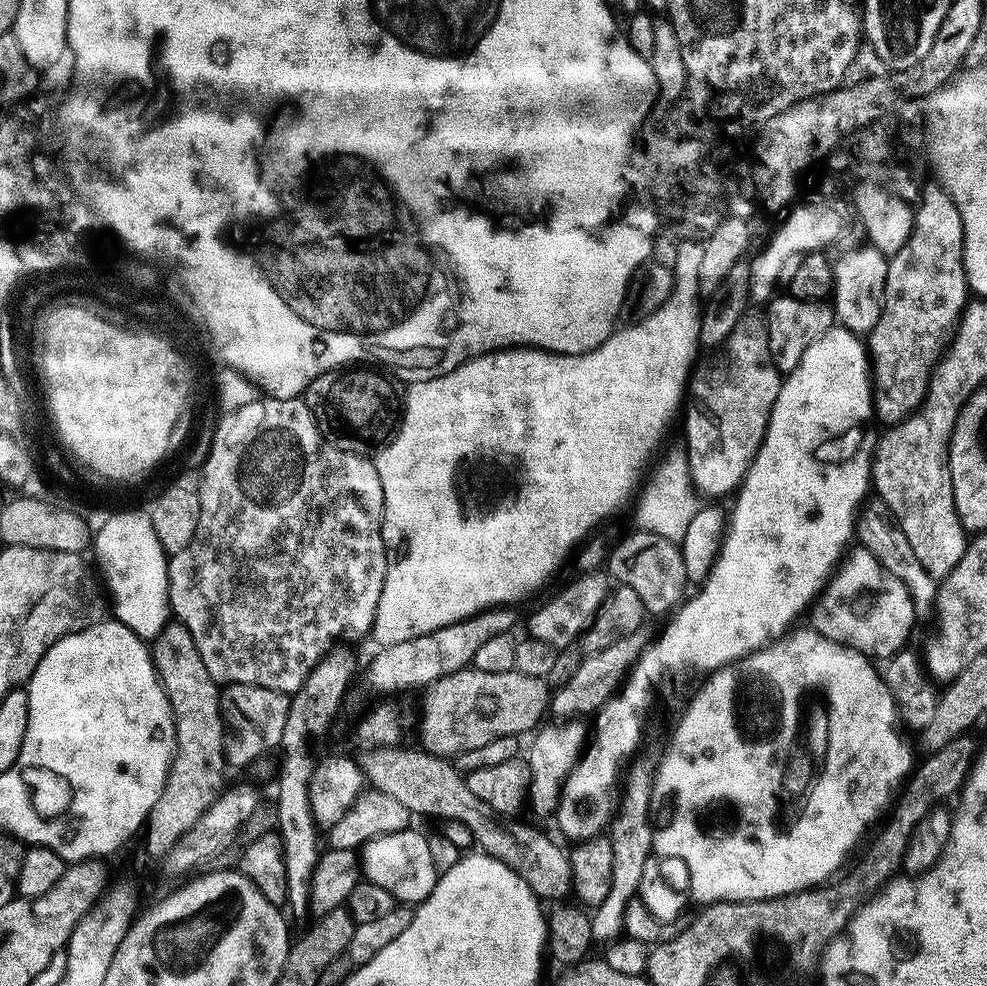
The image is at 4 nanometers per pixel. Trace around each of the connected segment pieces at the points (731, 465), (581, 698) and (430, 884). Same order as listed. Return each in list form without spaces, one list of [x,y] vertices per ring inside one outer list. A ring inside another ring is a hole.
[[[744,315],[734,326],[734,330],[730,330],[722,346],[713,351],[716,353],[709,360],[701,359],[690,376],[690,399],[686,404],[688,417],[684,420],[684,432],[688,435],[686,455],[693,485],[703,495],[704,492],[708,496],[724,496],[727,492],[732,494],[743,484],[756,451],[764,443],[772,407],[780,393],[782,376],[771,361],[772,355],[768,349],[768,321],[763,315],[752,315]]]
[[[645,622],[641,628],[638,630],[634,630],[634,634],[626,634],[626,638],[618,638],[618,642],[614,642],[614,646],[606,646],[606,650],[602,650],[598,654],[594,654],[593,656],[584,656],[583,659],[581,659],[581,664],[577,666],[576,669],[573,670],[572,672],[572,677],[569,678],[568,681],[565,682],[564,685],[561,686],[560,689],[557,690],[555,689],[554,695],[551,697],[550,700],[550,708],[551,711],[553,712],[556,711],[558,715],[557,717],[560,718],[568,718],[571,717],[573,714],[580,714],[576,712],[596,712],[599,713],[601,709],[603,709],[604,705],[608,703],[609,700],[612,699],[613,696],[617,695],[618,689],[625,683],[626,677],[631,673],[632,669],[636,667],[638,661],[647,653],[650,645],[653,643],[654,640],[654,632],[652,636],[652,628],[651,628],[651,623]]]
[[[405,830],[389,836],[375,836],[362,845],[358,852],[358,864],[367,883],[382,886],[393,901],[404,906],[416,906],[434,890],[438,873],[434,858],[430,858],[428,836],[425,833]]]

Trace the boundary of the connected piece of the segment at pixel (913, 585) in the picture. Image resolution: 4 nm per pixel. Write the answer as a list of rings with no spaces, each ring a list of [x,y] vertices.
[[[869,499],[859,509],[854,525],[854,540],[859,547],[874,554],[874,558],[878,558],[878,562],[882,562],[882,566],[886,570],[890,570],[890,574],[894,574],[894,578],[898,578],[898,582],[902,582],[902,586],[906,586],[917,619],[922,622],[926,619],[929,621],[934,614],[937,581],[933,580],[931,574],[925,570],[922,562],[918,562],[918,557],[914,555],[914,550],[910,547],[910,541],[906,539],[903,530],[898,527],[893,513],[888,511],[883,500]]]

